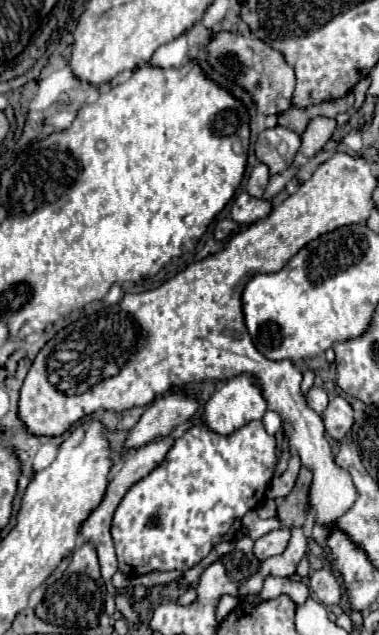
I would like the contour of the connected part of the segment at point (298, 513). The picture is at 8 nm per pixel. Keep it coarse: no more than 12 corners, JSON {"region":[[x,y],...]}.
{"region":[[302,467],[294,491],[278,501],[282,525],[302,527],[312,473]]}

